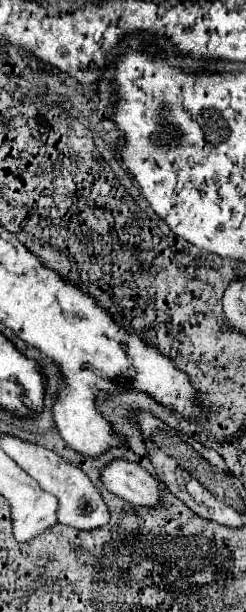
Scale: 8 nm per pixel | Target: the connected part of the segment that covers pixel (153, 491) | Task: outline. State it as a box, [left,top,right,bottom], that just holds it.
[102,459,164,509]

